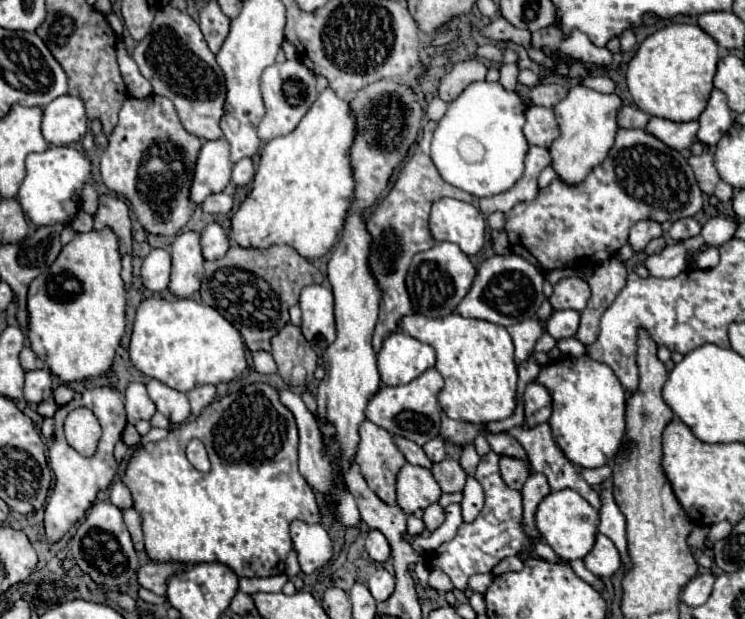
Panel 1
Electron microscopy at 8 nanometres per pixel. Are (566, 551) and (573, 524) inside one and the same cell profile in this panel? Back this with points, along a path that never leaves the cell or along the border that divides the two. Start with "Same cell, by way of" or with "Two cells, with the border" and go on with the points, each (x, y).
Same cell, by way of (574, 552)

